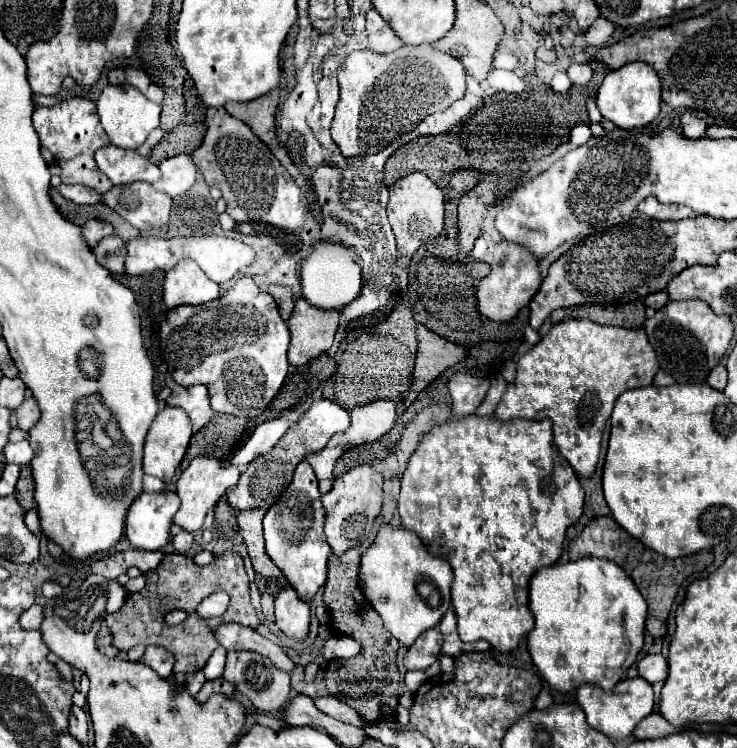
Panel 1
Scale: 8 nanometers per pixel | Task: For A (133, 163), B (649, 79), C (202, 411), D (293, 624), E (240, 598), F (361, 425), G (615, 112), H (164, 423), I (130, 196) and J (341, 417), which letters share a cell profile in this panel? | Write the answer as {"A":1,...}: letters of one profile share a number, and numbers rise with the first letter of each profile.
{"A":1,"B":2,"C":3,"D":4,"E":5,"F":6,"G":2,"H":7,"I":8,"J":9}

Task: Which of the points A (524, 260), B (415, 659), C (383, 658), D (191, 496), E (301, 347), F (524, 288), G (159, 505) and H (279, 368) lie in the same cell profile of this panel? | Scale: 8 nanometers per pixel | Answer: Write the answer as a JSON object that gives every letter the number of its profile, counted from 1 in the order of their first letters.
{"A":1,"B":2,"C":3,"D":4,"E":5,"F":1,"G":6,"H":7}

